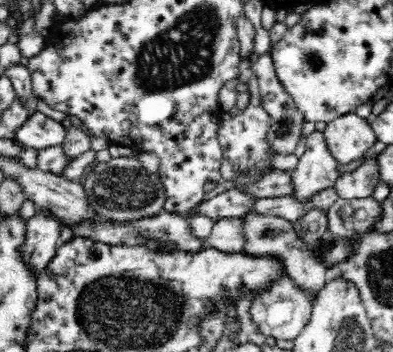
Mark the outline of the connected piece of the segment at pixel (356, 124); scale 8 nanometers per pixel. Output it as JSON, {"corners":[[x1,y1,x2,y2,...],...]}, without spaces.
{"corners":[[355,112,330,121,323,131,323,136,333,158,342,164,363,157,363,153,371,149,377,141,369,118,360,117]]}

